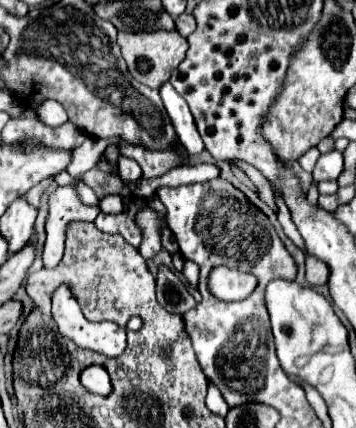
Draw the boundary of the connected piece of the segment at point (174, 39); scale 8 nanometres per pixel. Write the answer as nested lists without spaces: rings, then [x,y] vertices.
[[[157,30],[157,32],[139,32],[139,34],[119,32],[117,44],[129,66],[131,76],[149,88],[161,88],[161,84],[165,84],[169,80],[171,72],[179,66],[179,62],[183,60],[183,56],[189,48],[187,40],[177,30],[171,30],[171,32]]]

